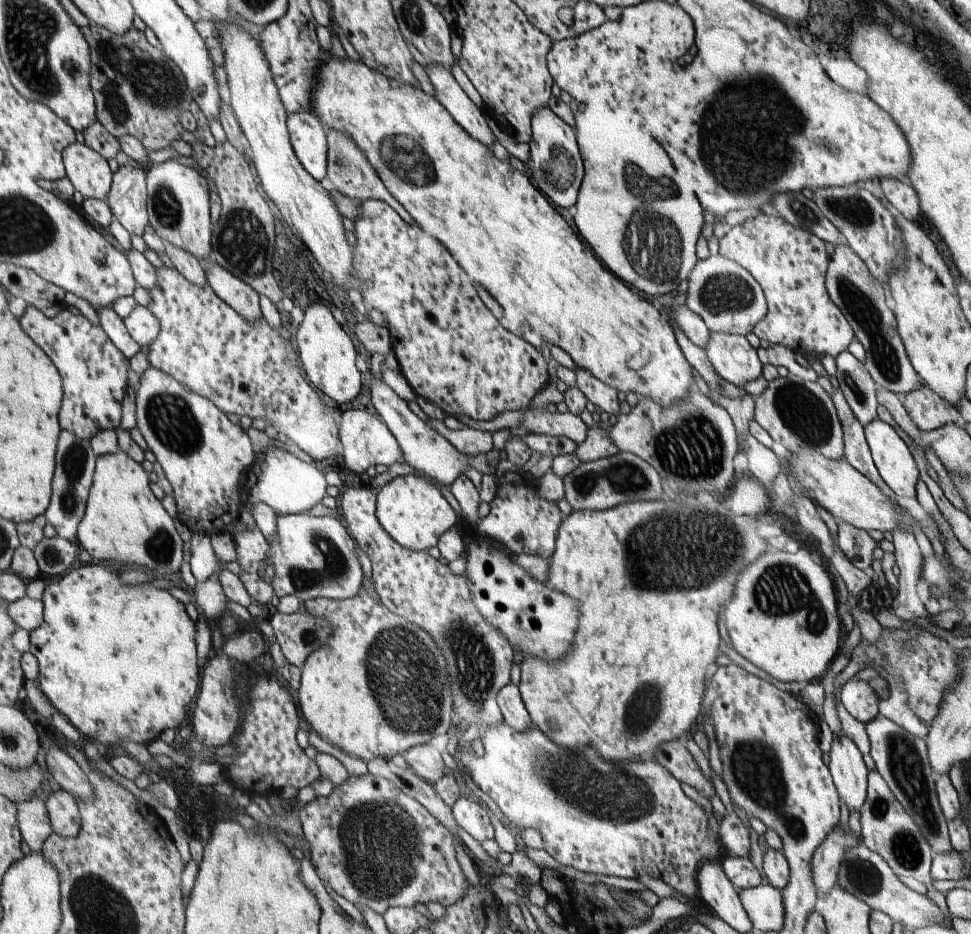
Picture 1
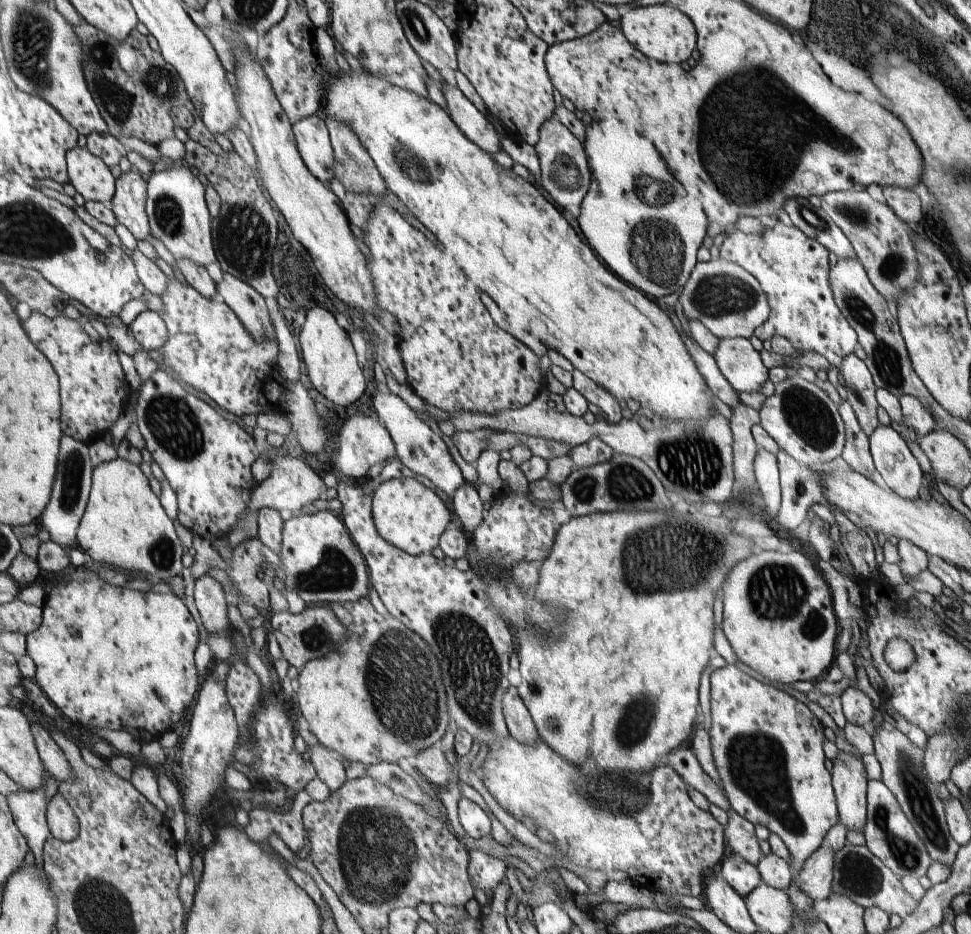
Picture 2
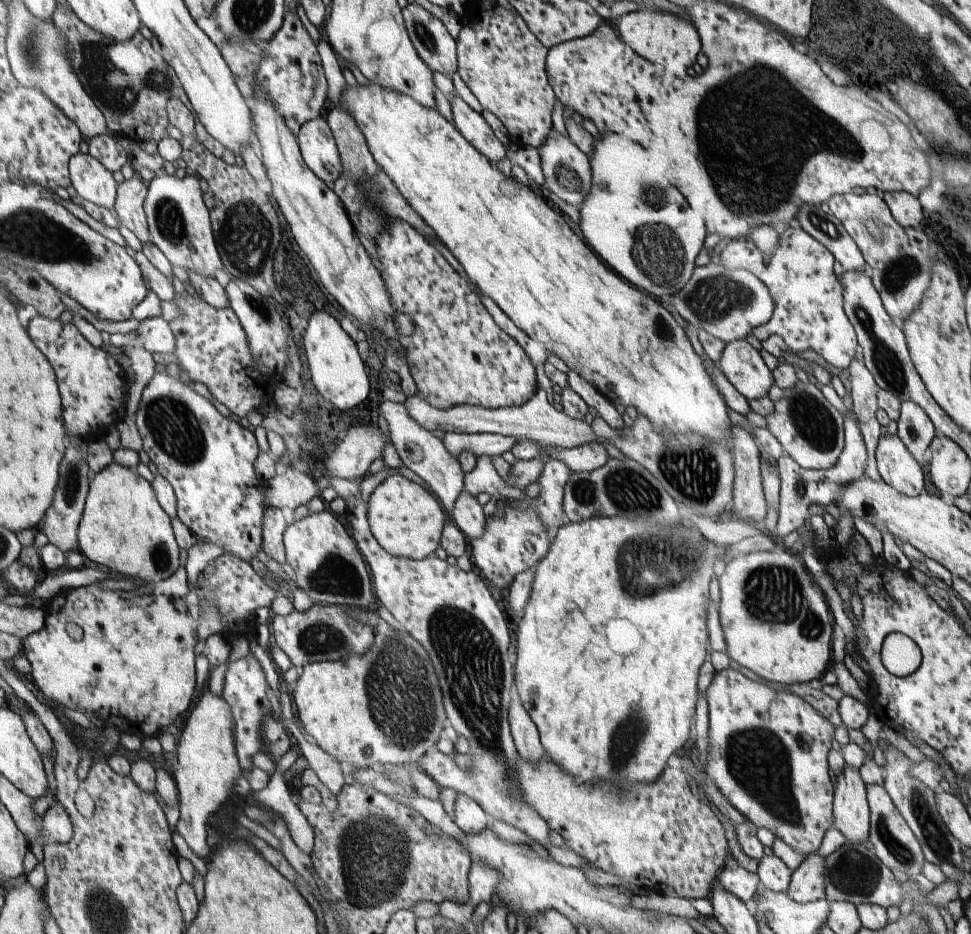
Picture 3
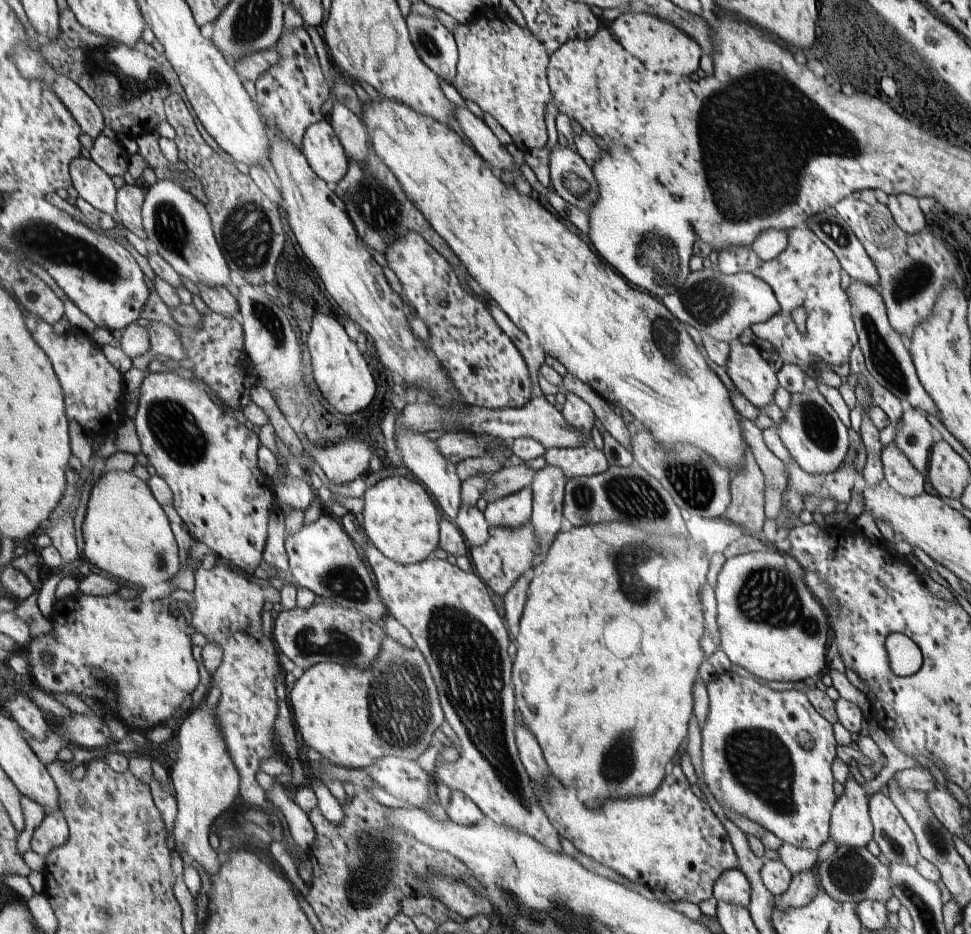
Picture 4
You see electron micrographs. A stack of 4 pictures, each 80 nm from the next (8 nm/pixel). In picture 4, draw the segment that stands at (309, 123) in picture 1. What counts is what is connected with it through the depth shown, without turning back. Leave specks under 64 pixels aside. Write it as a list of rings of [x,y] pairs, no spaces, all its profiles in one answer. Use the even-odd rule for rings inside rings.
[[[327,117],[305,130],[301,150],[309,165],[331,188],[335,188],[348,172],[348,156]]]

